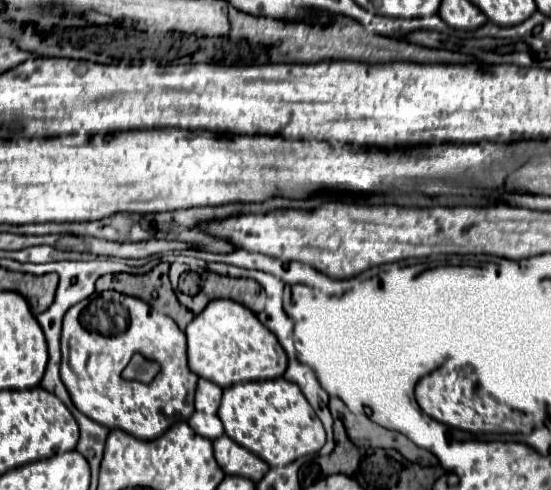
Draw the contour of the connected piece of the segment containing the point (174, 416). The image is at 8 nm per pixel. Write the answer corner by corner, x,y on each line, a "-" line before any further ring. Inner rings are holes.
117,291
93,293
91,297
73,305
63,317
61,379
71,395
71,401
83,415
109,429
123,429
137,439
149,441
163,435
173,423
187,421
195,411
193,395
199,377
193,371
189,371
185,351
185,333
179,327
175,327
175,321
167,319
167,315
151,311
147,303
131,295
123,295
-
135,353
141,353
145,359
159,365
159,373
149,385
139,381
125,381
121,377
121,371
127,367

